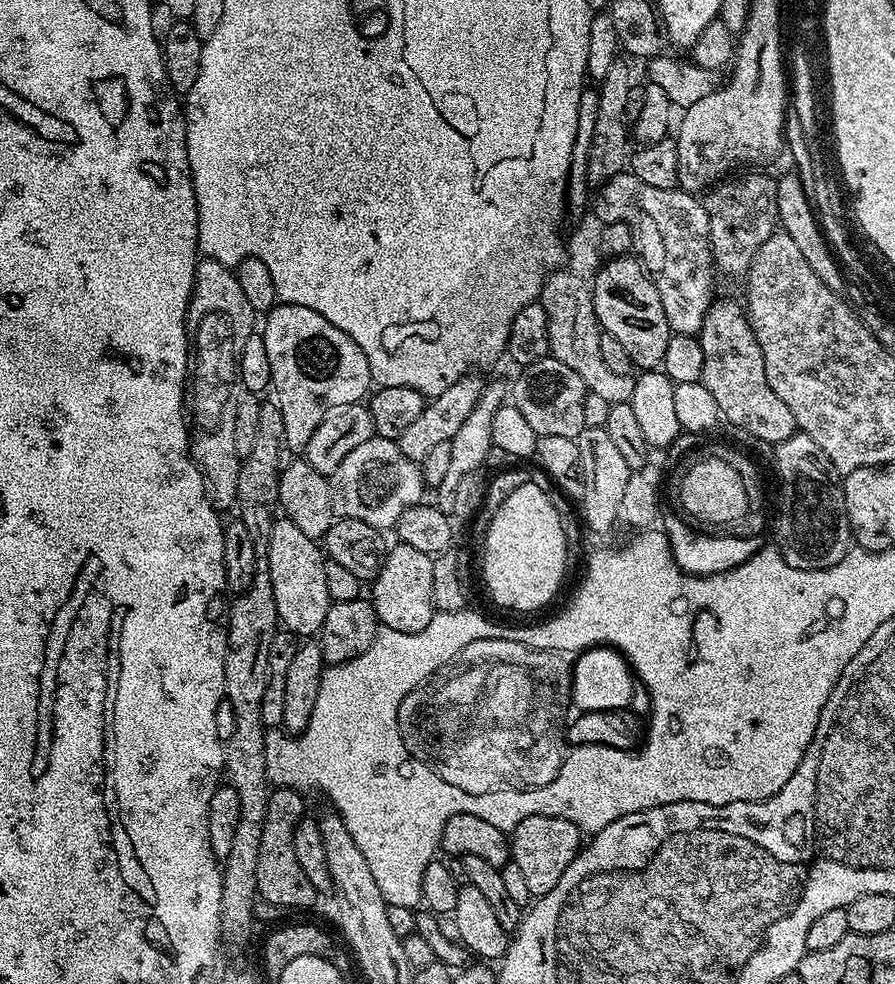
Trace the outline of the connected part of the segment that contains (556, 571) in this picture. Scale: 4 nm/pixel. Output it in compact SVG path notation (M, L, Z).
M525 482L508 495L502 506L498 506L488 527L483 529L484 584L493 602L500 608L509 608L512 612L532 612L550 603L564 580L564 567L568 564L568 536L564 533L564 520L552 505L550 496L547 491Z

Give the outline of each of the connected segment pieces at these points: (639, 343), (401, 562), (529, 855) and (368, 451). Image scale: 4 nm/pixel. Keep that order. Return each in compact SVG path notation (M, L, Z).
M631 255L609 259L605 264L608 265L592 284L592 301L601 329L618 338L637 369L659 369L664 362L666 342L670 342L674 333L666 322L666 310L662 310L655 279L645 272L639 259Z
M399 542L387 549L382 570L371 581L370 599L376 619L383 627L399 632L417 632L430 626L430 618L434 615L432 595L434 594L433 557L422 550L414 550L414 546L406 546Z
M531 816L522 818L518 826L510 833L510 860L518 864L532 898L550 894L558 886L558 878L566 874L566 866L574 862L582 847L582 833L574 822L557 816Z
M374 435L362 446L350 450L338 470L334 470L328 481L332 515L336 518L358 518L381 530L391 529L400 515L425 499L426 485L417 461L402 454L395 440Z

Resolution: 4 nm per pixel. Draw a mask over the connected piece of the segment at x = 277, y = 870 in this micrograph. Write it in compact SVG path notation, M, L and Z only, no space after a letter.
M273 787L268 793L265 818L261 821L261 845L258 846L258 870L256 890L259 899L273 904L276 908L308 908L318 894L306 879L298 858L294 855L294 830L296 823L305 815L304 800L294 788Z

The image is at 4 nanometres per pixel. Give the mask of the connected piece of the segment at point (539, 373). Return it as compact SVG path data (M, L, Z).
M551 358L536 359L520 372L521 376L510 384L510 400L526 417L526 422L536 431L537 436L555 434L558 438L574 440L584 429L582 402L588 397L588 387L562 362Z

